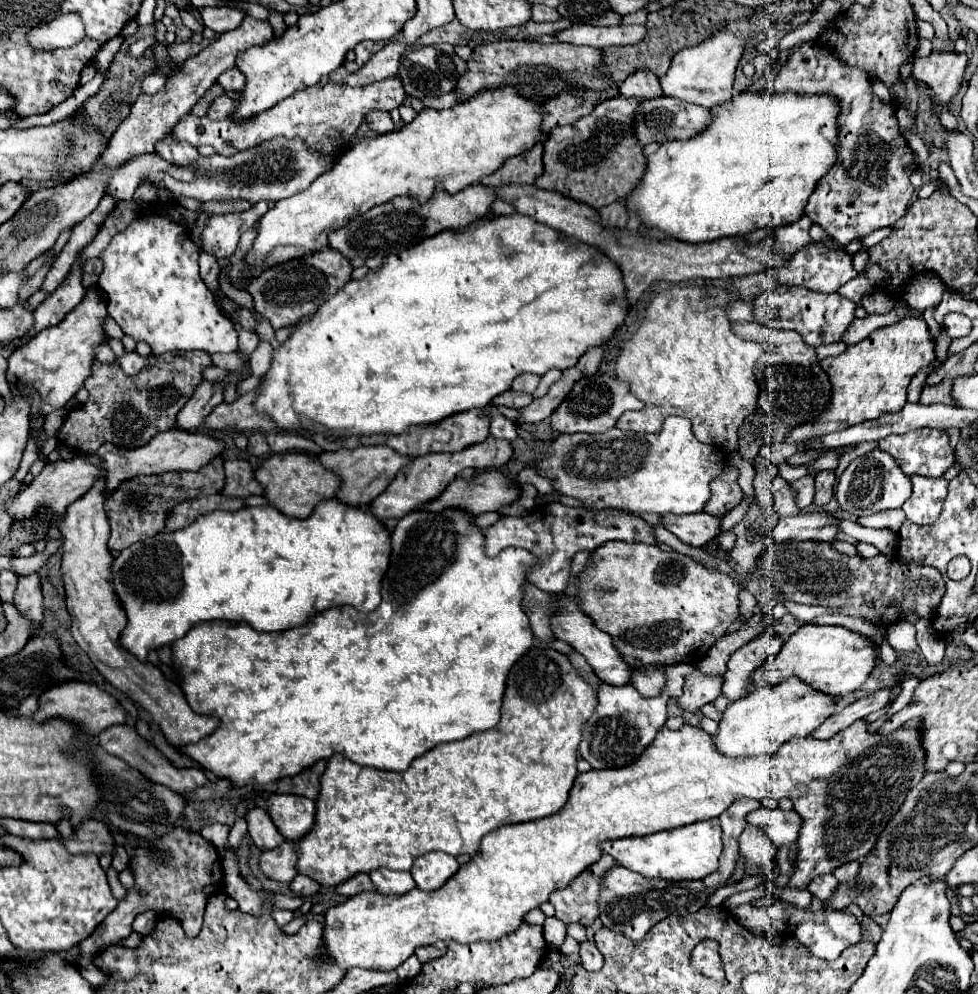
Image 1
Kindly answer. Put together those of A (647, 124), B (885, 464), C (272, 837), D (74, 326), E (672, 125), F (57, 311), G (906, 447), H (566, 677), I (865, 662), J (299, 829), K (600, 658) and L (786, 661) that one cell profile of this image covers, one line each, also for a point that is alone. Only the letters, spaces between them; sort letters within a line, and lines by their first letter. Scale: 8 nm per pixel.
A E
B
C
D
F
G
H
I L
J
K

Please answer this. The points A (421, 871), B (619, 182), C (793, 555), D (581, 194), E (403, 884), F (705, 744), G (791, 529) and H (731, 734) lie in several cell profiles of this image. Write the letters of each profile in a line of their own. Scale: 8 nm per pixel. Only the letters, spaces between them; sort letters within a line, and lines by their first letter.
A
B D
C
E
F
G
H

